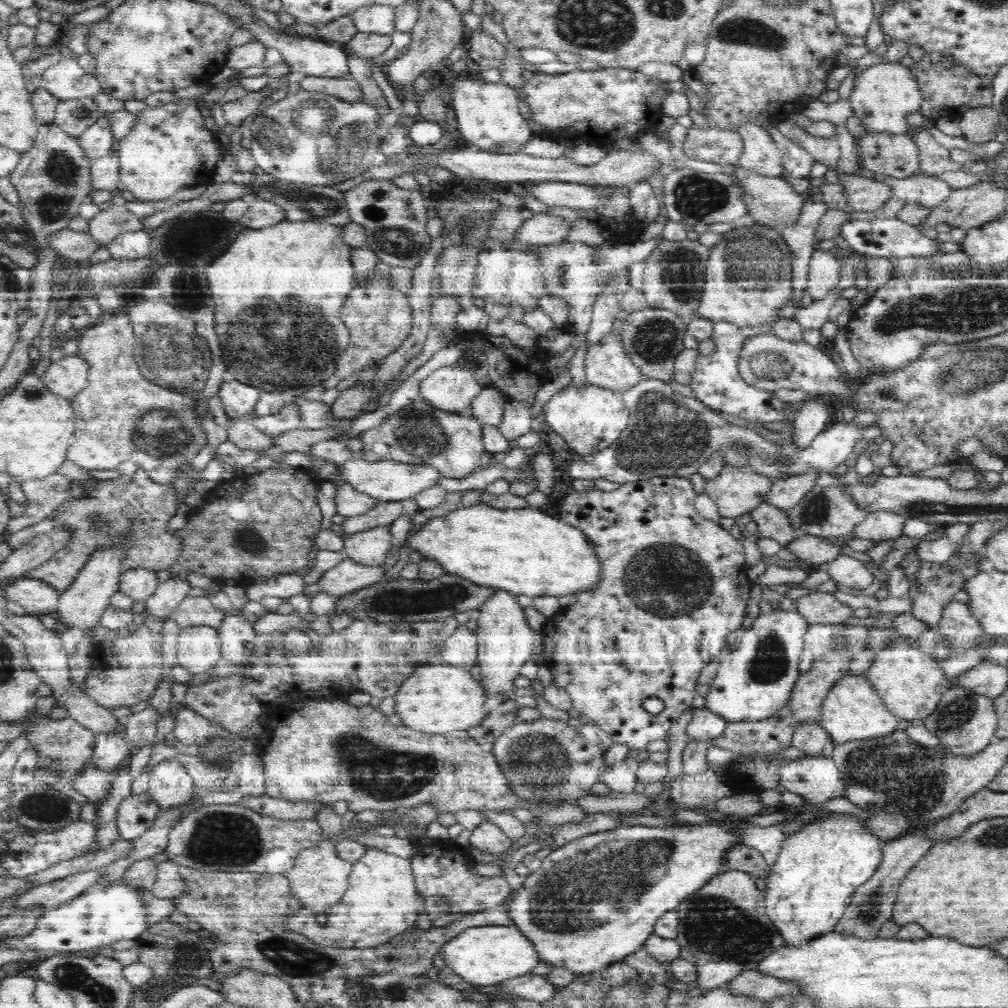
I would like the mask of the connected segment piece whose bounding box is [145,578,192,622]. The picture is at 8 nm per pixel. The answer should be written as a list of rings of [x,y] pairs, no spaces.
[[[167,579],[160,581],[156,592],[145,600],[145,613],[163,619],[170,618],[170,614],[188,596],[192,586],[186,580]]]

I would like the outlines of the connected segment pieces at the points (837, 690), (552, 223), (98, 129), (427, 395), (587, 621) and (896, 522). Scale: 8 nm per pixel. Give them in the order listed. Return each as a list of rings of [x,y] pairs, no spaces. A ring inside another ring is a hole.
[[[846,673],[834,687],[828,691],[823,702],[820,725],[828,731],[834,743],[850,743],[862,739],[880,739],[896,730],[901,718],[890,712],[880,698],[872,683],[868,682],[864,673],[852,675]]]
[[[536,213],[521,224],[515,234],[515,240],[522,244],[556,246],[566,239],[568,228],[568,222],[564,222],[562,218],[556,218],[548,213]]]
[[[103,113],[96,120],[96,124],[87,128],[77,140],[91,162],[106,156],[110,150],[113,150],[114,143],[114,137],[109,129],[109,113]]]
[[[456,365],[442,366],[424,378],[419,387],[422,400],[440,411],[453,414],[468,412],[472,400],[482,390],[483,386],[476,381],[475,374]]]
[[[658,476],[648,480],[638,480],[636,483],[622,484],[618,490],[607,492],[604,490],[584,490],[567,494],[559,508],[559,518],[568,525],[580,529],[588,543],[596,551],[596,558],[600,559],[601,576],[596,585],[586,592],[576,592],[576,602],[568,608],[547,618],[541,634],[543,635],[542,647],[544,664],[550,669],[553,676],[553,683],[558,688],[564,689],[572,699],[573,708],[576,708],[581,715],[586,715],[589,722],[596,723],[604,729],[612,738],[612,744],[624,744],[630,750],[640,751],[645,749],[653,740],[664,740],[668,736],[668,730],[672,724],[680,718],[684,710],[691,708],[694,700],[696,680],[702,668],[710,664],[712,660],[722,657],[721,650],[724,648],[726,636],[734,630],[742,627],[746,618],[746,606],[750,598],[750,589],[753,584],[746,575],[747,564],[744,559],[744,547],[742,541],[738,541],[728,529],[718,525],[718,521],[704,518],[698,514],[694,507],[696,492],[689,478],[662,477]],[[646,698],[661,698],[665,703],[660,714],[650,714],[644,710],[642,702]]]
[[[888,510],[869,512],[853,530],[854,538],[883,541],[897,539],[903,532],[906,517]]]

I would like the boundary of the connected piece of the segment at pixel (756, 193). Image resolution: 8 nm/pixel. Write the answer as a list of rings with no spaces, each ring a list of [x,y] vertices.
[[[737,165],[736,171],[727,167],[725,171],[734,175],[734,179],[742,185],[742,199],[748,207],[748,221],[758,224],[765,224],[772,228],[778,229],[782,225],[789,225],[797,221],[800,216],[801,206],[806,200],[805,194],[800,194],[794,190],[794,187],[784,179],[784,177],[766,177],[756,174],[747,168]]]

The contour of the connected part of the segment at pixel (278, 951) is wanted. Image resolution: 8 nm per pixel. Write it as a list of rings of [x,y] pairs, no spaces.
[[[180,867],[180,875],[185,880],[185,892],[180,897],[170,898],[175,908],[188,916],[192,922],[201,924],[202,929],[209,930],[215,939],[216,948],[210,953],[210,962],[215,974],[224,976],[234,971],[252,970],[280,977],[288,983],[297,996],[300,1004],[312,998],[314,988],[327,987],[333,979],[344,979],[346,982],[364,975],[383,975],[390,971],[402,971],[404,975],[414,976],[427,972],[432,966],[434,956],[440,952],[445,941],[452,940],[467,928],[500,925],[512,926],[508,911],[504,905],[475,913],[467,913],[460,920],[452,921],[449,926],[430,927],[427,930],[418,929],[415,925],[404,932],[388,939],[385,944],[374,948],[328,948],[310,941],[308,937],[300,936],[286,927],[286,917],[274,914],[290,914],[302,908],[302,903],[293,895],[287,880],[282,874],[263,874],[258,872],[199,872],[188,867]]]

